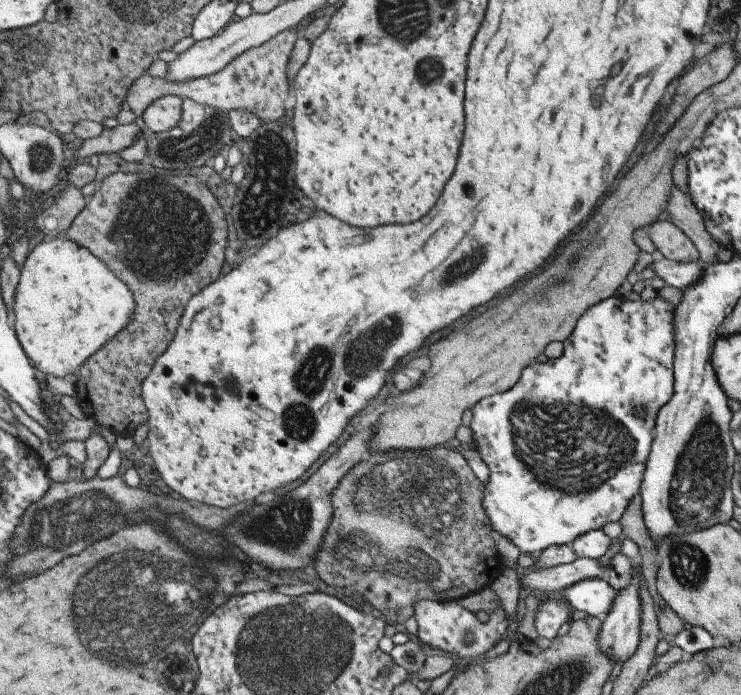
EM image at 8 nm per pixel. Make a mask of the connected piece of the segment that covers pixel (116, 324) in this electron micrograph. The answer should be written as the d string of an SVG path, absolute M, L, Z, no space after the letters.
M66 234L38 244L27 255L12 314L18 342L35 368L54 377L76 371L132 320L134 298L100 258Z

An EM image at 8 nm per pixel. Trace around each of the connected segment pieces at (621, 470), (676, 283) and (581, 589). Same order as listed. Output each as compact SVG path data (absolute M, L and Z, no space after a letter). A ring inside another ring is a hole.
M616 295L609 296L588 308L578 319L572 334L563 342L562 356L556 359L548 359L547 362L532 362L522 370L518 382L510 390L484 397L472 407L472 420L470 428L473 440L480 457L490 470L488 484L484 487L484 512L492 522L496 536L508 538L514 546L518 546L522 552L532 554L546 550L554 545L571 545L576 538L590 531L602 529L607 523L618 522L622 514L626 512L628 504L632 502L635 494L640 492L646 462L650 456L651 446L654 440L655 420L660 409L672 398L673 393L673 362L676 352L674 330L676 330L675 306L666 302L664 298L656 296L646 301L630 301Z
M663 259L655 261L652 270L656 276L660 276L667 285L686 290L688 286L696 284L704 272L704 267L696 262L679 263L676 261Z
M590 578L580 580L574 586L566 587L560 594L568 600L573 610L586 612L590 617L603 619L612 612L614 598L618 596L616 590L605 579Z

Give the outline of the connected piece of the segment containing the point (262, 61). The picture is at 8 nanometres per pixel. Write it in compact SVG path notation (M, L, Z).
M295 29L275 34L262 46L251 48L234 58L220 72L175 83L172 91L178 98L189 98L202 106L212 106L216 110L252 112L262 122L276 121L284 115L284 102L292 88L288 84L287 64L298 37Z

